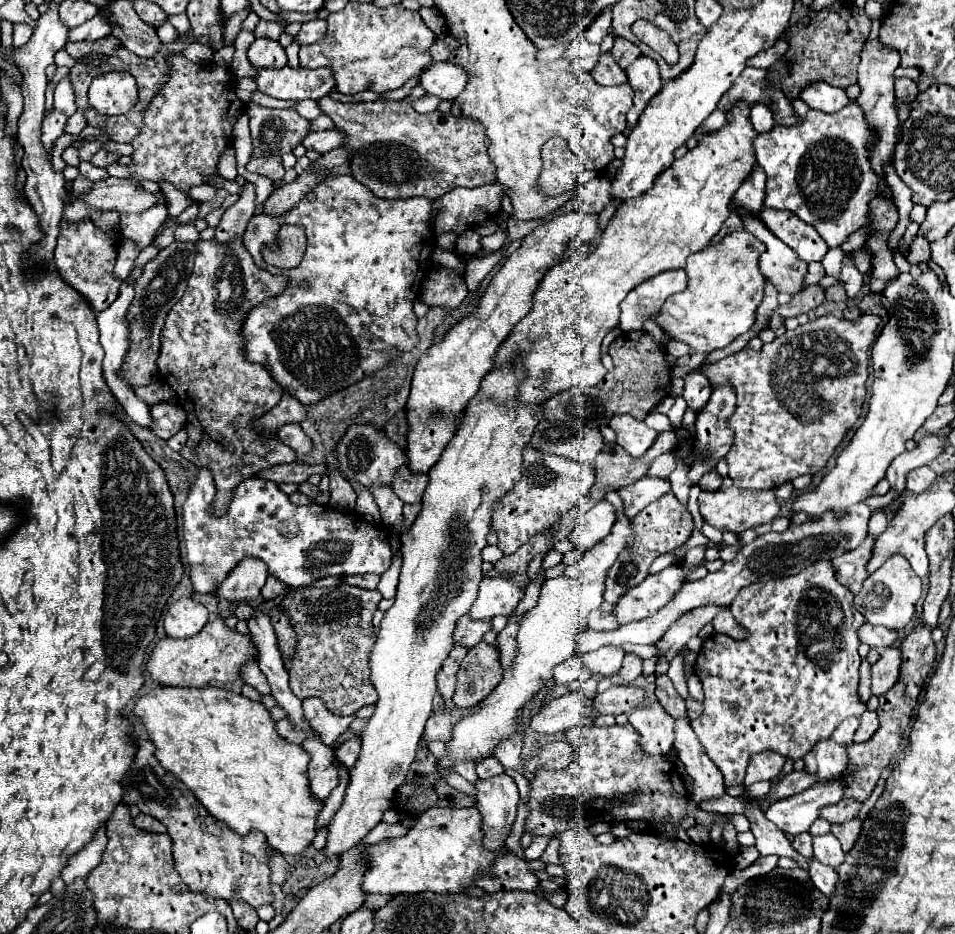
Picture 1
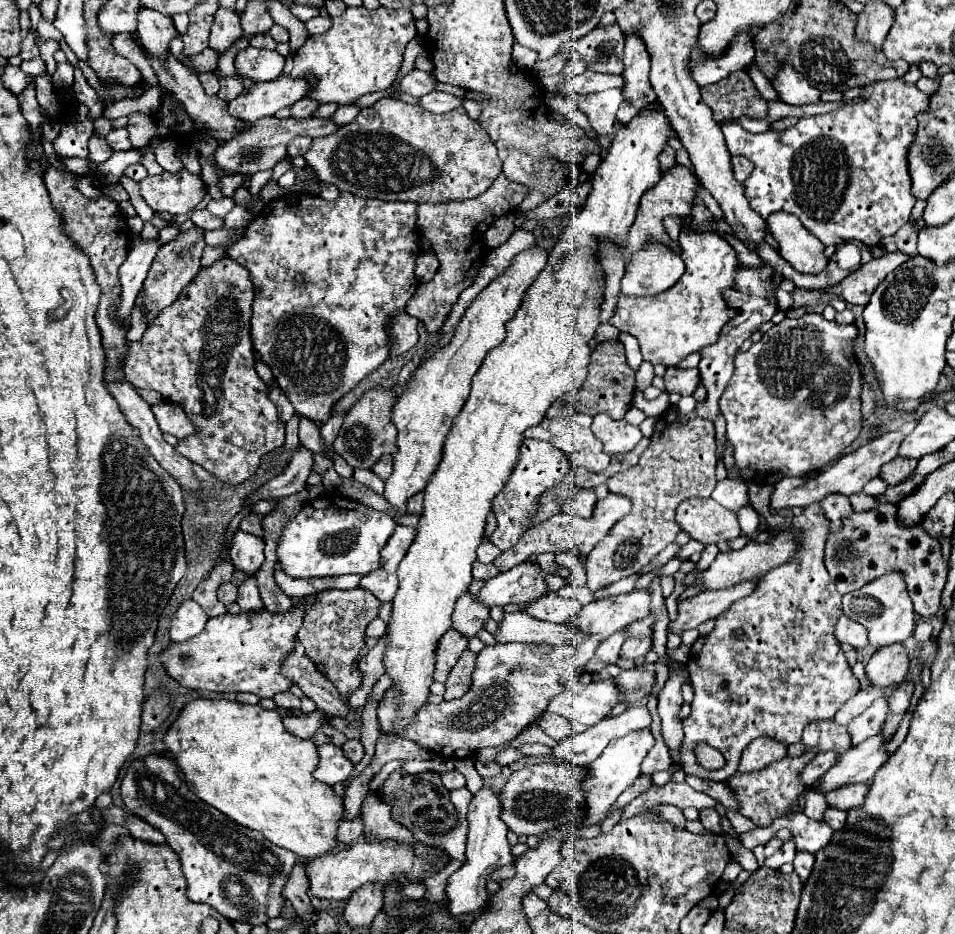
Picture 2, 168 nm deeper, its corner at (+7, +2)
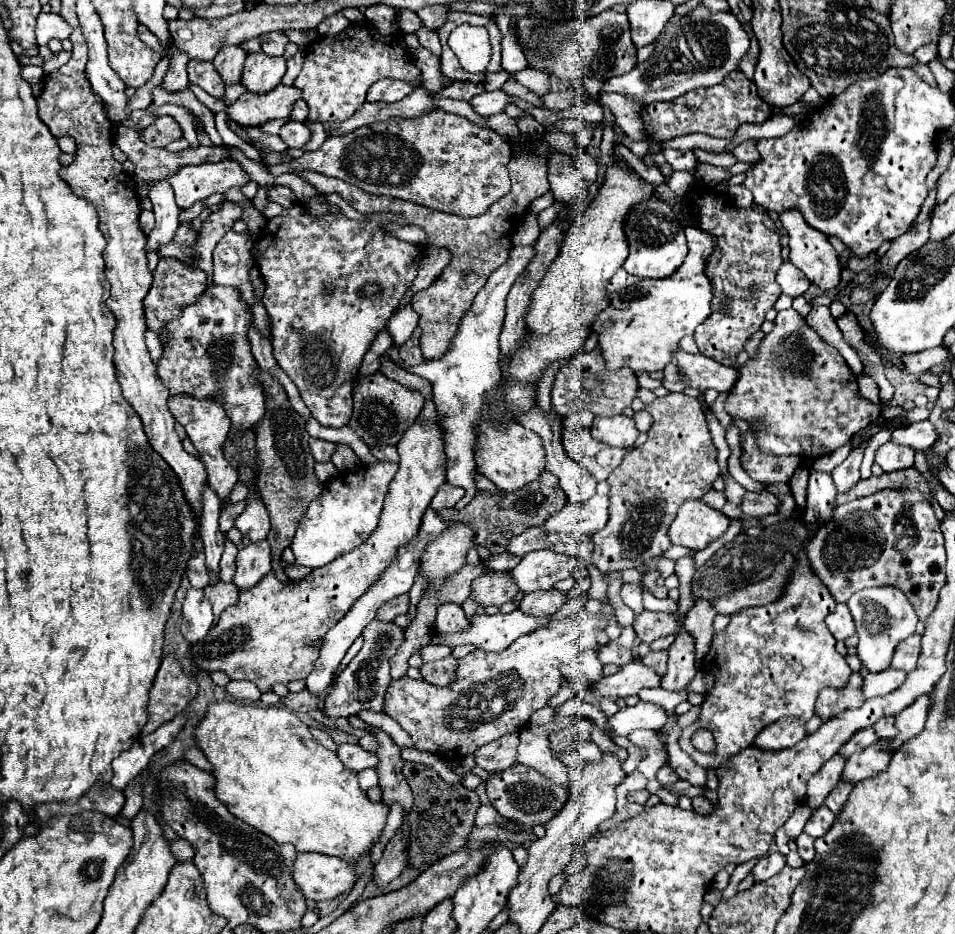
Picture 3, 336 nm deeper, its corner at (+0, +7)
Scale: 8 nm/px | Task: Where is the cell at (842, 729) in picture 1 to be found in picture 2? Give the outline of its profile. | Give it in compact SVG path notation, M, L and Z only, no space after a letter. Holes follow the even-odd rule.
M872 685L868 691L860 689L860 691L836 713L834 721L836 721L838 725L848 725L848 723L850 723L852 719L856 719L868 705L872 705L874 699L884 697L884 695L886 695L886 691L880 689L880 687L874 687L874 685Z

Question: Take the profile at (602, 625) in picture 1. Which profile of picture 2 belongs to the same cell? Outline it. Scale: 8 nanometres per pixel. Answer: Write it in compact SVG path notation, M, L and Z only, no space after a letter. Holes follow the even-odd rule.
M546 593L528 607L528 615L550 623L566 623L572 617L576 617L580 607L582 605L576 599L566 599L556 593Z

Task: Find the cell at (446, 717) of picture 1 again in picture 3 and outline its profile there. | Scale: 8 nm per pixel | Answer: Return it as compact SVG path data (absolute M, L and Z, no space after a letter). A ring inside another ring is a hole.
M577 614L521 636L499 654L473 650L459 660L457 678L449 686L433 686L425 680L403 676L389 684L383 712L399 722L417 750L427 750L453 762L461 760L507 732L519 732L529 722L531 712L547 706L549 698L561 688L559 666L571 662L581 650L599 648L595 630L605 626L607 618L603 614Z

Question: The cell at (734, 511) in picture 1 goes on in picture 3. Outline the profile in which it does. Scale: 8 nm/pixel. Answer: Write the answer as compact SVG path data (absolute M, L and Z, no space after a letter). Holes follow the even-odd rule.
M689 500L681 504L677 518L669 528L669 540L675 546L685 546L697 552L709 542L721 538L729 522L731 520L727 516L709 508L701 500Z

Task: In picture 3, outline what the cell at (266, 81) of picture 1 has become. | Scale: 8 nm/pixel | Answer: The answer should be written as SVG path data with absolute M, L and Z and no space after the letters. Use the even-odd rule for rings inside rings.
M279 84L267 96L251 96L245 92L233 106L227 108L227 114L239 126L253 128L265 124L267 120L289 118L295 100L299 100L299 90L295 86Z

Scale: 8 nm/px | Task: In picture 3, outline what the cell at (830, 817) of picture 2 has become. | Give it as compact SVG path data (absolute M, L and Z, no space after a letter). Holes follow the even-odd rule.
M839 782L839 784L829 792L825 804L829 806L831 812L839 814L839 810L843 808L843 802L847 802L847 796L849 796L851 788L853 788L853 784L849 784L849 782Z

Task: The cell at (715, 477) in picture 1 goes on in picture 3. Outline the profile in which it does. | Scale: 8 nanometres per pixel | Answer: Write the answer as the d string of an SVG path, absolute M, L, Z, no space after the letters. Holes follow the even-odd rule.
M669 394L663 398L655 398L651 404L645 406L645 410L653 416L653 426L647 434L647 440L643 446L627 452L615 468L615 472L607 478L607 484L611 486L609 492L609 522L607 526L593 536L595 550L591 556L591 562L603 572L611 570L625 570L625 568L639 568L647 560L659 556L663 550L671 546L667 540L667 530L671 522L675 520L677 508L685 500L701 498L705 492L711 490L713 482L719 478L719 466L717 466L717 450L711 442L711 434L705 422L705 414L701 410L701 404L687 396L687 394Z

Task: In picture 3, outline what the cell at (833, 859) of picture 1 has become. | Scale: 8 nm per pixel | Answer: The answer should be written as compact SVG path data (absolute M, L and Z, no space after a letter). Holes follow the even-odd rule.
M823 804L823 806L819 806L819 808L811 814L811 818L807 820L805 832L807 832L809 836L813 836L813 838L821 838L821 836L827 834L827 830L831 828L833 822L835 822L835 814Z

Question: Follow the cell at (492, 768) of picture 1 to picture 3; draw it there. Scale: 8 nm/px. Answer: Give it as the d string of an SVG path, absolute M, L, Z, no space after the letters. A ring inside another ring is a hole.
M505 734L499 740L493 740L491 744L475 750L473 760L479 768L487 772L499 772L511 768L517 762L517 746L519 734Z

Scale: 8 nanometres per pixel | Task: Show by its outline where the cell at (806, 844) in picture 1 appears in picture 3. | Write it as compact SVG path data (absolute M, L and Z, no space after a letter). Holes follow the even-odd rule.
M773 852L773 854L767 854L759 860L759 864L753 868L753 882L755 884L761 884L761 882L767 882L769 878L773 878L775 874L781 872L781 868L785 866L785 856L779 854L779 852Z

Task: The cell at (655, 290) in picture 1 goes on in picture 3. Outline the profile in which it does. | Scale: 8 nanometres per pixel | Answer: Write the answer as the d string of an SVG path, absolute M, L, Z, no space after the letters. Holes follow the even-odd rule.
M649 198L637 202L623 222L625 236L629 242L629 256L623 262L623 268L639 278L665 278L671 276L687 256L687 242L683 226L679 224L677 214L671 206Z

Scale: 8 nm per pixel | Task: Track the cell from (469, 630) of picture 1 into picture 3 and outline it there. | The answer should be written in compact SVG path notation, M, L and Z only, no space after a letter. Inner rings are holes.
M487 572L475 578L471 596L475 596L481 606L503 606L505 602L511 602L517 592L519 588L513 582L511 572Z

